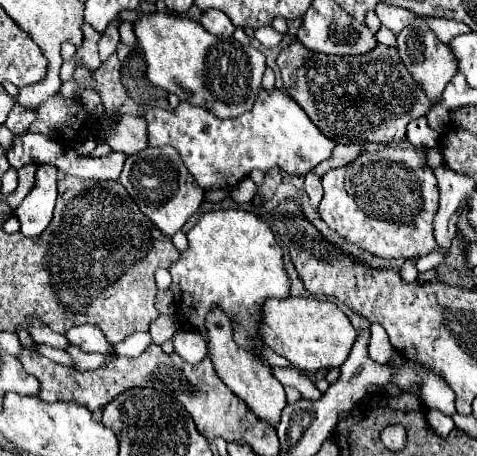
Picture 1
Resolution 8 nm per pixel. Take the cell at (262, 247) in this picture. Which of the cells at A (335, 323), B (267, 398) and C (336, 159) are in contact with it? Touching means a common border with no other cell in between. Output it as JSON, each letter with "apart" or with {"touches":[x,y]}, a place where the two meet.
{"A":{"touches":[260,309]},"B":{"touches":[230,322]},"C":"apart"}

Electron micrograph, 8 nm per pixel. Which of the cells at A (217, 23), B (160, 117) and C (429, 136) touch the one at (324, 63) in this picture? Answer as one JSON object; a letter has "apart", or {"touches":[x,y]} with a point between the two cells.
{"A":"apart","B":{"touches":[308,116]},"C":{"touches":[408,123]}}

